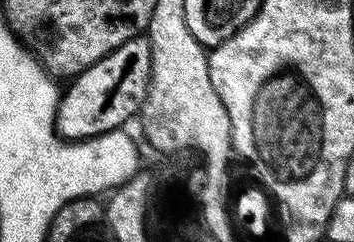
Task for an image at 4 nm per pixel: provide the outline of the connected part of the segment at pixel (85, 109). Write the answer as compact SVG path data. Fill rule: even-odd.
M146 38L130 39L116 51L110 51L104 59L97 61L92 67L85 68L79 75L70 80L71 88L62 92L59 109L55 112L55 130L68 141L94 139L106 131L122 128L131 118L140 114L143 98L147 96L147 86L151 83L151 46Z

